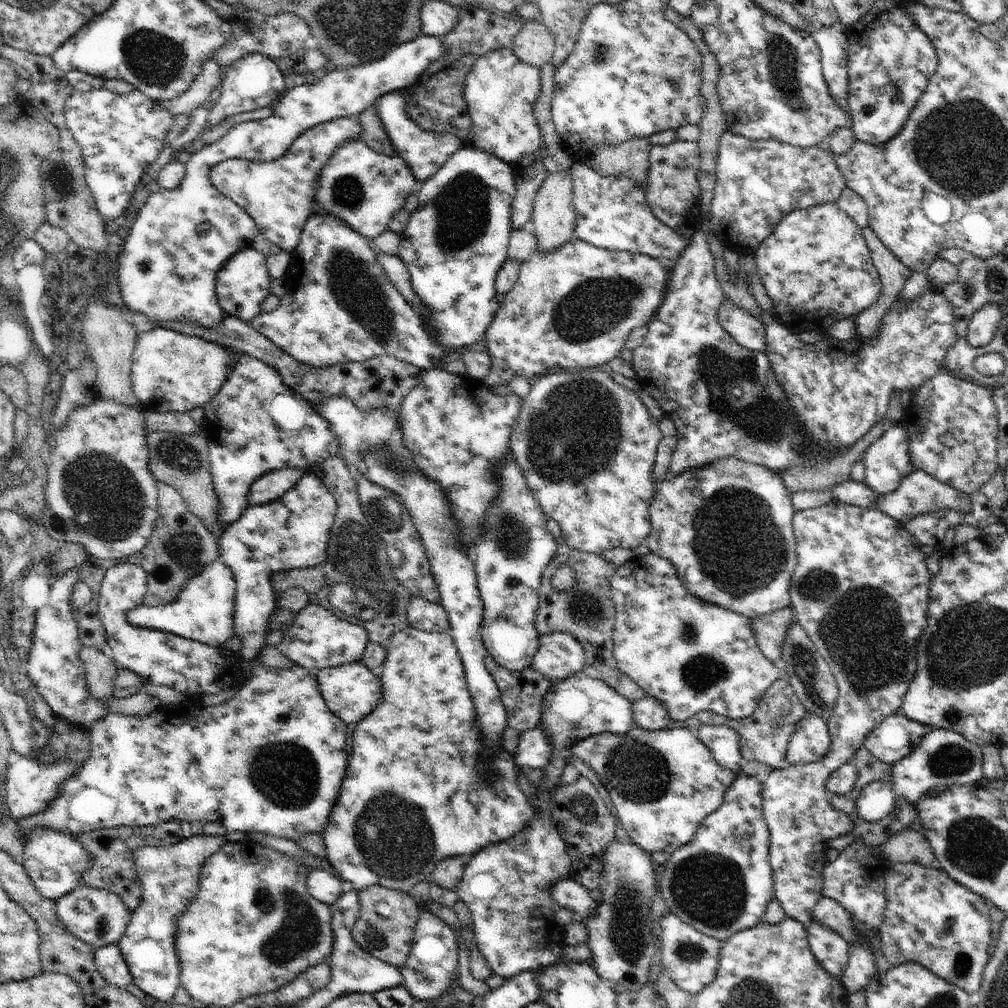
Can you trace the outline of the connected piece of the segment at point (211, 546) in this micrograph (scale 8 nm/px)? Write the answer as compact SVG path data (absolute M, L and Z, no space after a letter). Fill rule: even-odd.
M160 482L157 490L159 518L156 520L152 537L140 553L128 558L128 563L140 566L147 575L147 592L143 604L148 607L162 607L176 602L186 582L218 558L216 538L209 528L192 514L182 496L172 486Z

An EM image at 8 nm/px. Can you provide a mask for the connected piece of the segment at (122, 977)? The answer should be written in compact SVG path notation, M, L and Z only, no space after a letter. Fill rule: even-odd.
M116 943L95 950L95 966L111 986L126 989L134 984L132 974Z

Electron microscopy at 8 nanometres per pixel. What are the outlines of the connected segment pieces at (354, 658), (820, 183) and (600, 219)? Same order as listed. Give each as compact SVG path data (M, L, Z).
M309 604L285 628L284 637L277 648L294 665L304 669L318 668L320 671L360 661L368 642L368 632L364 625L337 618L318 604Z
M725 131L715 167L715 188L710 206L711 227L726 249L752 254L790 212L837 201L846 180L833 154L817 146L792 147L772 140L756 141Z
M574 162L573 208L576 241L582 240L608 251L627 251L672 263L688 248L693 237L684 237L660 223L649 208L642 185L627 177L602 177L584 162Z

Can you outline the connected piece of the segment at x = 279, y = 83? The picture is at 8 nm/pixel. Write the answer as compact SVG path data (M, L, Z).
M259 53L247 55L225 69L222 81L222 95L210 112L205 127L207 129L214 127L226 118L239 113L248 113L249 111L275 105L284 90L285 77L274 60Z

